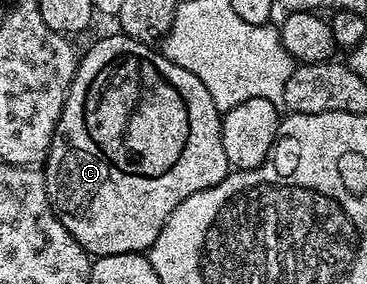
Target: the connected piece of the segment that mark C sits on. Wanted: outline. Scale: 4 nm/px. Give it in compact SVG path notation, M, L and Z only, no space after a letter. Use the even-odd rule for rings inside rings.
M115 33L116 35L108 35L105 39L100 39L88 52L83 52L82 58L79 60L76 68L76 76L72 78L72 83L68 86L68 95L64 99L64 109L60 114L60 121L56 126L56 136L52 139L52 148L48 150L48 158L42 167L44 184L46 185L46 193L48 200L52 206L52 211L60 218L60 224L63 225L68 232L76 238L77 243L88 252L89 256L99 257L101 255L130 255L133 253L147 252L148 248L154 245L154 241L158 237L158 233L162 233L162 229L168 224L168 219L174 213L174 209L178 209L178 205L182 205L182 201L186 201L186 197L194 197L194 193L202 193L206 189L210 189L214 185L218 185L230 173L228 158L226 157L226 149L222 145L222 133L220 132L220 124L222 122L222 113L214 105L214 101L210 97L210 93L206 93L206 85L202 85L202 81L198 81L198 77L194 77L194 73L190 73L186 69L182 69L178 65L174 65L159 50L153 49L149 44L142 43L138 39L131 39L129 35L123 33Z

